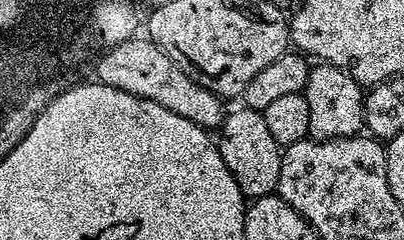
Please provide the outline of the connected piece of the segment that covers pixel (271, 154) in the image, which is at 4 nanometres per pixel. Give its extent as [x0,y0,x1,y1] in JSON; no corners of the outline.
[217,106,283,197]

